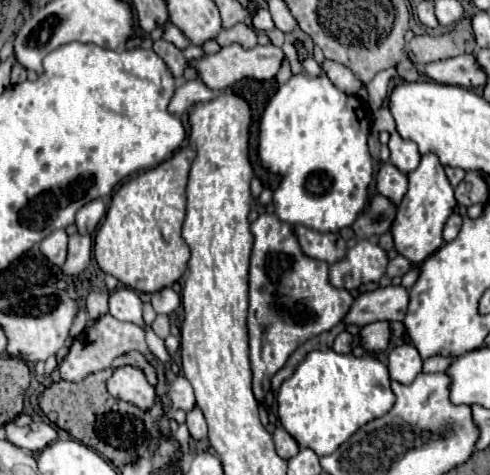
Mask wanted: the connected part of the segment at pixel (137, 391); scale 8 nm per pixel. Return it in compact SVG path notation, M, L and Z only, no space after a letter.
M132 365L114 369L106 381L106 389L112 397L128 401L142 411L150 411L156 397L155 389L148 383L144 371Z

